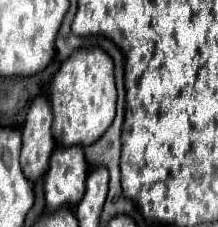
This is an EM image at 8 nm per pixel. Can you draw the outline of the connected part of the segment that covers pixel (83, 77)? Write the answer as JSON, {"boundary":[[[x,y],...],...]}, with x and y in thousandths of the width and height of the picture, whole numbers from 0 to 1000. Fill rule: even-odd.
{"boundary":[[[358,216],[257,313],[229,374],[229,463],[248,498],[239,586],[266,639],[404,648],[505,559],[532,498],[523,286],[468,216]]]}

